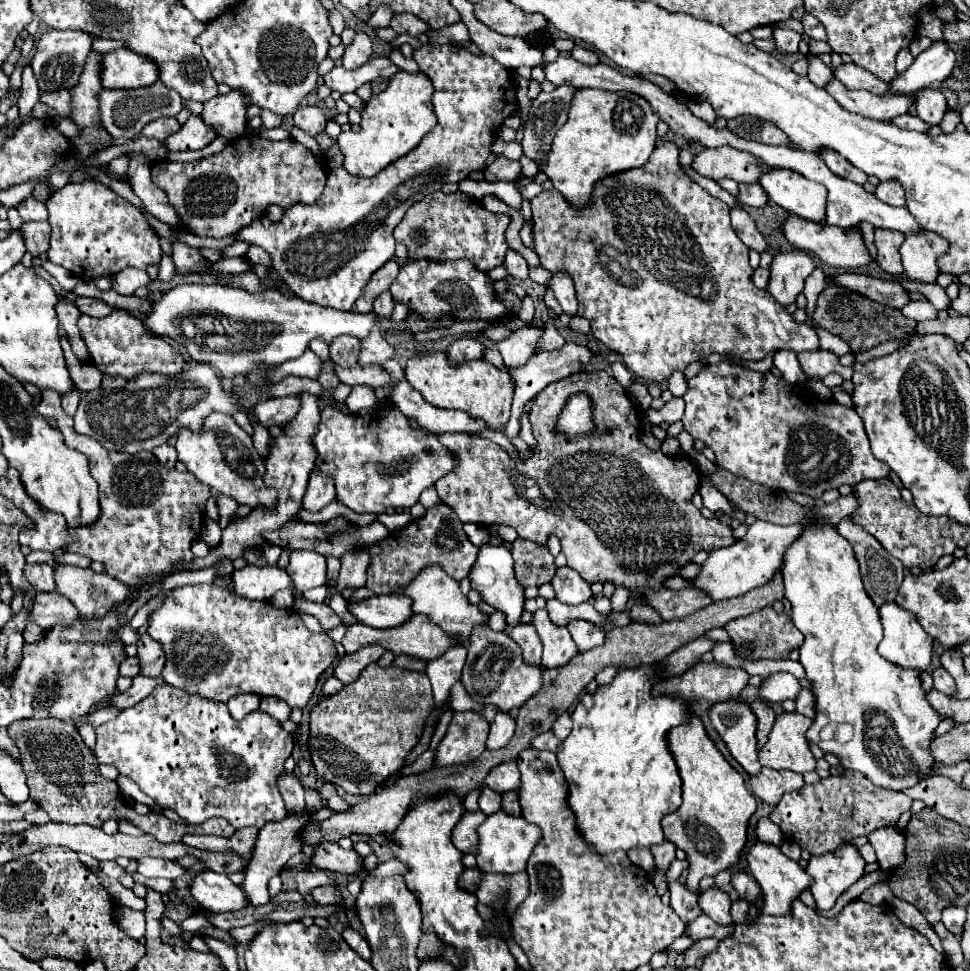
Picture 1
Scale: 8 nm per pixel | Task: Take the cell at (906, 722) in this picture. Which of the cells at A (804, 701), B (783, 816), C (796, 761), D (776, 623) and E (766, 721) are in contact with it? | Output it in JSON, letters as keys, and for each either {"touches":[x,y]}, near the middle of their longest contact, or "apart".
{"A":{"touches":[815,702]},"B":{"touches":[872,780]},"C":{"touches":[807,731]},"D":{"touches":[798,629]},"E":"apart"}

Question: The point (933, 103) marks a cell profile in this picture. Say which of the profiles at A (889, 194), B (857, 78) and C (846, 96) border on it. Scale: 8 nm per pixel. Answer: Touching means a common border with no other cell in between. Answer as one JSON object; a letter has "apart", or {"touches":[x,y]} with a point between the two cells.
{"A":"apart","B":"apart","C":{"touches":[914,102]}}

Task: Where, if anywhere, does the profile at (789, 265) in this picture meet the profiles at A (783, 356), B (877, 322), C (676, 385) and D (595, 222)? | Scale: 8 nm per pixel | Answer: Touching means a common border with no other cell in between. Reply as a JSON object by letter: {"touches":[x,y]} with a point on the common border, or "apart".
{"A":"apart","B":"apart","C":"apart","D":{"touches":[774,298]}}

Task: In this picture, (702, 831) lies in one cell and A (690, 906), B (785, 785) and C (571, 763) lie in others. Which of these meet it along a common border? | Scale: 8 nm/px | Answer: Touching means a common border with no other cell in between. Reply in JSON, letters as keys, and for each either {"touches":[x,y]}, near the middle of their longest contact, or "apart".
{"A":{"touches":[688,890]},"B":{"touches":[751,791]},"C":{"touches":[678,773]}}

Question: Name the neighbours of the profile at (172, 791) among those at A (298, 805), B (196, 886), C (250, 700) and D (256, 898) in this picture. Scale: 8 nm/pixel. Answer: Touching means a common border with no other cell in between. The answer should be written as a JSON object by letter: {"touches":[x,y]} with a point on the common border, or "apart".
{"A":{"touches":[281,793]},"B":"apart","C":{"touches":[236,718]},"D":{"touches":[274,821]}}

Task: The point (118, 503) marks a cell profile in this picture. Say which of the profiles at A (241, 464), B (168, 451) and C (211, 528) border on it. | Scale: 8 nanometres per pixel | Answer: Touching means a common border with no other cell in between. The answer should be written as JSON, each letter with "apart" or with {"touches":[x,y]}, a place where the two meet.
{"A":{"touches":[197,479]},"B":{"touches":[160,462]},"C":{"touches":[201,526]}}

